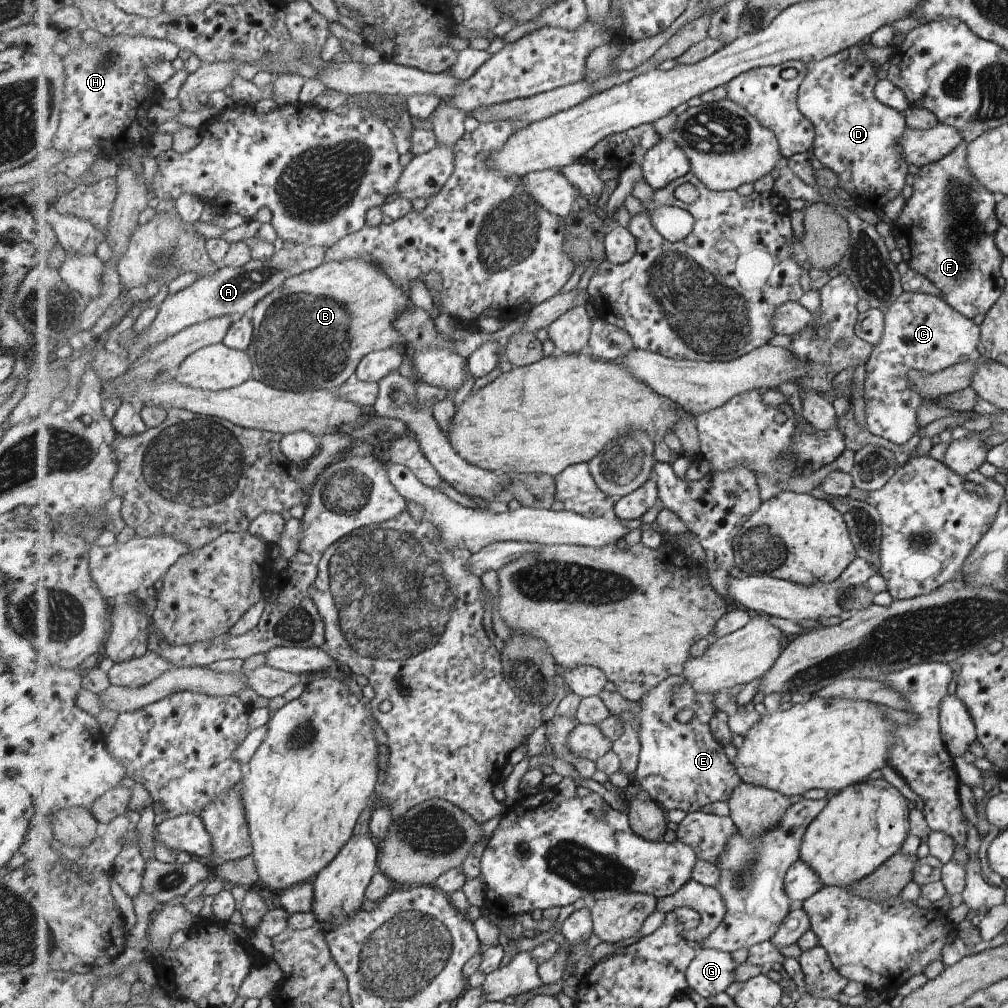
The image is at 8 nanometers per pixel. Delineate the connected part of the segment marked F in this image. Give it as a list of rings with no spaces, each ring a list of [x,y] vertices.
[[[963,140],[943,158],[918,167],[918,172],[915,174],[914,181],[911,185],[912,193],[910,197],[905,200],[900,212],[896,215],[896,219],[890,224],[890,235],[893,236],[895,250],[899,251],[901,260],[906,263],[908,268],[911,268],[915,274],[921,275],[923,278],[929,280],[929,282],[939,290],[941,300],[946,301],[953,309],[960,312],[961,316],[966,316],[971,319],[977,314],[985,314],[989,308],[996,303],[996,300],[999,299],[1004,292],[1004,283],[1006,281],[1004,280],[1003,274],[1000,272],[1004,256],[1000,252],[1000,249],[997,248],[995,242],[996,230],[997,227],[1000,226],[1000,222],[996,216],[996,203],[993,200],[993,194],[969,172],[968,162],[966,160],[967,156],[968,144]]]

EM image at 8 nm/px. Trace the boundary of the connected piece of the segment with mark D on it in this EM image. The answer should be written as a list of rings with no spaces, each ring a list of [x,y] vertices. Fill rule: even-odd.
[[[866,39],[861,44],[825,58],[821,62],[809,62],[807,76],[801,84],[798,104],[805,118],[816,128],[813,150],[815,157],[823,166],[830,168],[839,176],[841,187],[853,197],[865,196],[874,200],[878,196],[883,196],[885,204],[899,195],[905,184],[908,164],[901,158],[897,140],[900,140],[900,136],[907,130],[907,122],[902,112],[881,104],[881,100],[876,96],[876,86],[881,80],[877,77],[877,71],[881,71],[881,66],[877,66],[873,60],[869,60],[869,56],[865,56],[865,48],[871,44],[871,39]]]

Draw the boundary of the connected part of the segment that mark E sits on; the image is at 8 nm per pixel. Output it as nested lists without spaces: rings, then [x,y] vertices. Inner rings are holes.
[[[673,675],[665,678],[639,703],[641,711],[637,714],[637,718],[640,723],[639,734],[642,749],[635,781],[667,811],[677,810],[677,808],[686,813],[703,811],[703,808],[708,807],[709,804],[731,799],[733,792],[742,782],[736,765],[725,756],[725,746],[715,739],[709,728],[709,722],[713,714],[717,712],[713,704],[716,695],[717,692],[697,692],[693,684],[685,680],[685,676]],[[685,708],[691,709],[694,713],[691,722],[683,723],[677,720],[677,716]]]

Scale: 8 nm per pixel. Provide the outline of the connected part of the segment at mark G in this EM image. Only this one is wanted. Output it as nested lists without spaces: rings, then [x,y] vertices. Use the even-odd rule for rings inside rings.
[[[699,947],[687,971],[688,983],[705,998],[720,995],[737,982],[735,970],[738,966],[731,952]]]

